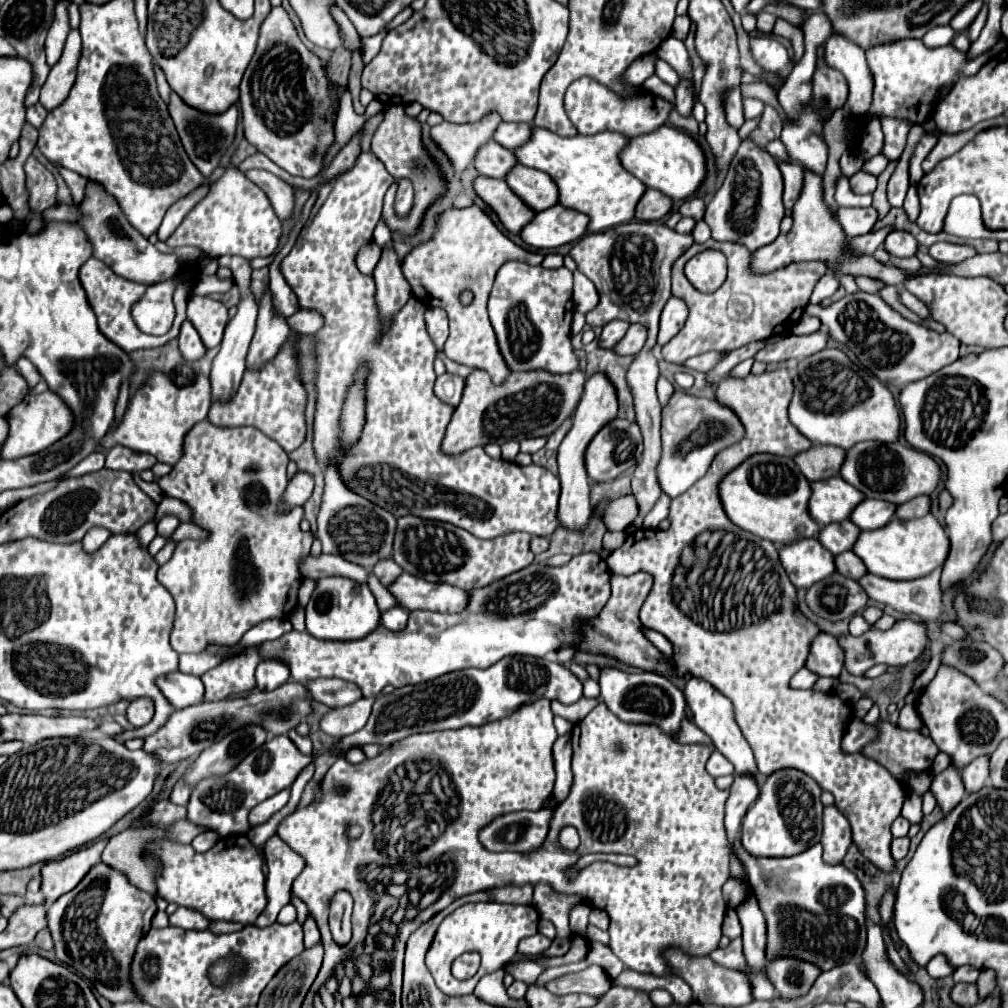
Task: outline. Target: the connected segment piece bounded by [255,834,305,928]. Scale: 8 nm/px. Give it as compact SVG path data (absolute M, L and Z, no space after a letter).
M273 834L265 842L265 856L267 856L267 898L269 904L263 914L257 918L257 926L269 926L277 920L277 914L283 906L291 904L291 884L295 880L295 870L303 870L305 860L291 852L291 848Z

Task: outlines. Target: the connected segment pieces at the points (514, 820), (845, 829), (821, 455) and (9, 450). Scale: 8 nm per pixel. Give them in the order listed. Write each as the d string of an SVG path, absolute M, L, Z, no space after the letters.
M553 808L505 814L485 826L479 840L491 852L535 852L541 844L545 844L551 818Z
M835 806L823 810L821 844L823 844L823 858L827 864L839 864L845 858L849 846L853 844L851 824Z
M813 446L793 460L809 482L817 482L839 474L841 464L845 462L845 450L837 446Z
M49 390L43 394L29 392L25 396L25 400L21 404L17 404L5 418L9 422L9 434L1 446L3 460L17 460L17 458L37 454L45 448L49 448L53 442L63 438L71 430L71 424L73 424L73 416L71 416L67 404Z

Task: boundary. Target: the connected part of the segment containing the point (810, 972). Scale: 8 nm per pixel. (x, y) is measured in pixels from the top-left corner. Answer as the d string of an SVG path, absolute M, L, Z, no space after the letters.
M781 956L781 960L765 958L765 974L775 986L779 998L793 1000L807 996L821 970L807 960L789 960L789 956Z

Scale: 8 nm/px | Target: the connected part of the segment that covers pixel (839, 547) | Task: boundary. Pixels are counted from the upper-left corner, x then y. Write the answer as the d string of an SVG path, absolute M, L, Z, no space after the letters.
M843 520L837 524L829 524L819 532L819 542L833 552L835 556L841 552L847 552L857 542L857 536L861 534L861 528L857 528L851 520Z

